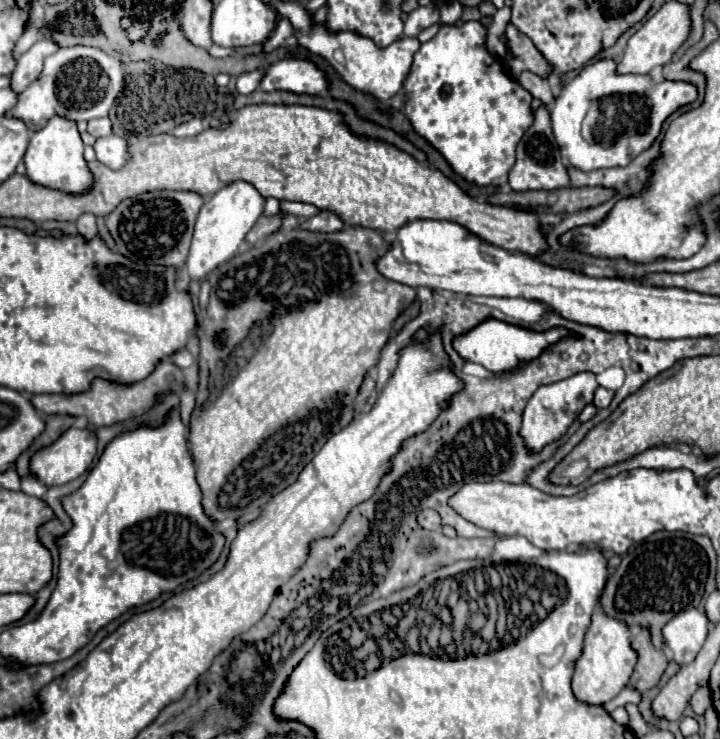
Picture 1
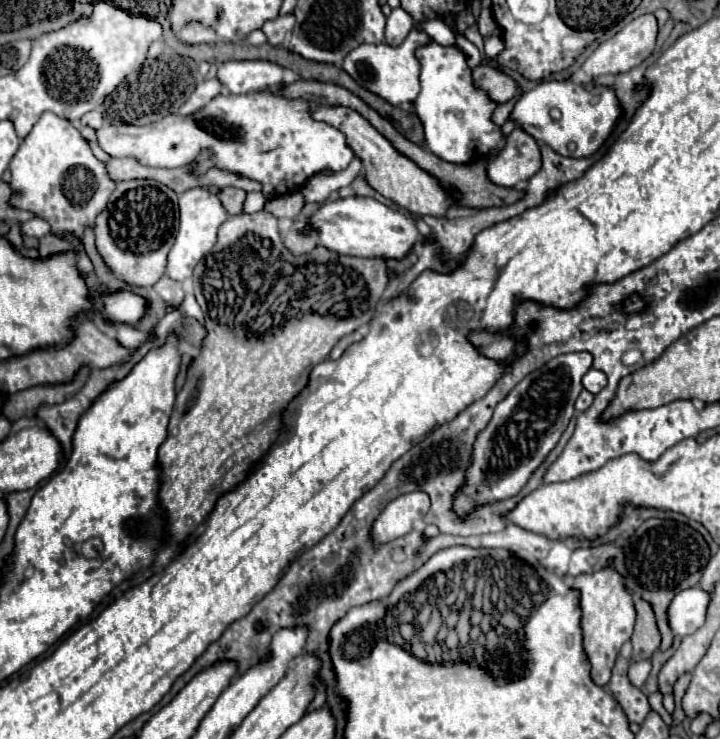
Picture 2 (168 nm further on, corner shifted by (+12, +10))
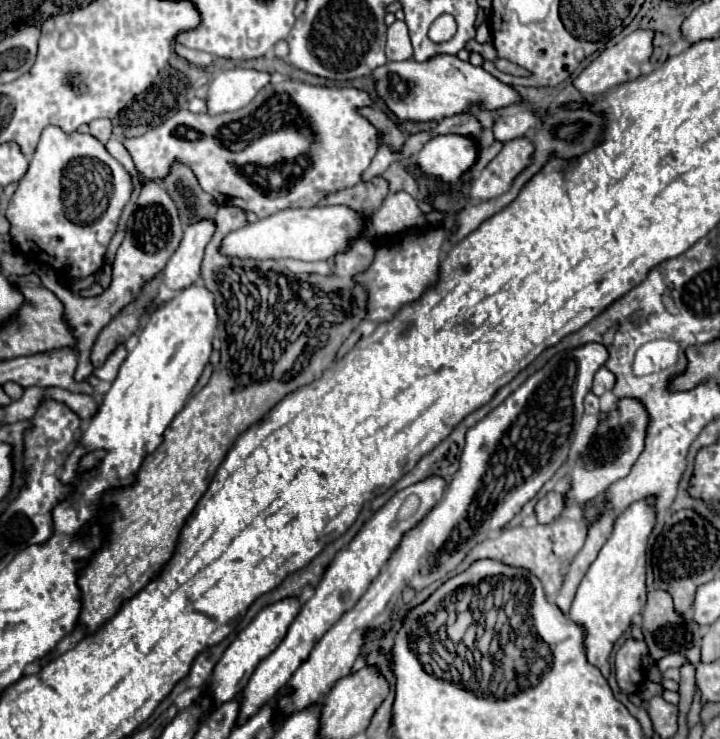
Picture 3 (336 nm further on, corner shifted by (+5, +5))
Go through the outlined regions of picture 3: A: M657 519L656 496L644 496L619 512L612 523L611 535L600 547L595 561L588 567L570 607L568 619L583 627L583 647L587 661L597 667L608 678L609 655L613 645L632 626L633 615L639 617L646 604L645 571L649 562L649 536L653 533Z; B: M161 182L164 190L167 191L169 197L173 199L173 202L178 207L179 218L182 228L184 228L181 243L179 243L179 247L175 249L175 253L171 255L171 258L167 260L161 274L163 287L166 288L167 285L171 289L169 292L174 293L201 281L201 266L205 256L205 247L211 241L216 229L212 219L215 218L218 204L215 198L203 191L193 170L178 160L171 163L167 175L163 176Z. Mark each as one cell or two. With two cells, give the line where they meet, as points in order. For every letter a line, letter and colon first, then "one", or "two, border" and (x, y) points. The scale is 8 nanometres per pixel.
A: one
B: two, border (211, 220), (203, 219), (190, 223), (184, 228)

